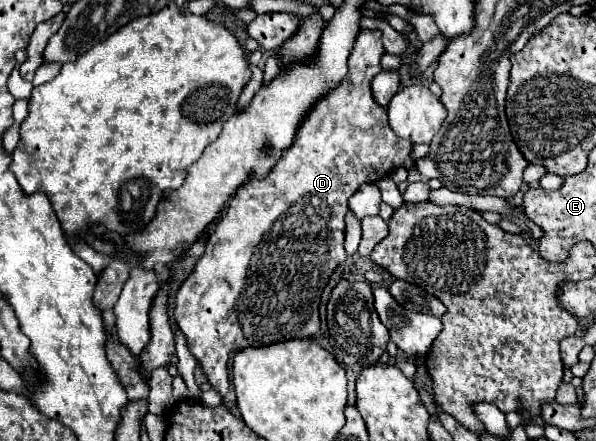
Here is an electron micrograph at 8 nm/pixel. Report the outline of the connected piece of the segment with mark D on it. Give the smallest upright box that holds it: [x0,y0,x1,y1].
[173,30,411,398]

